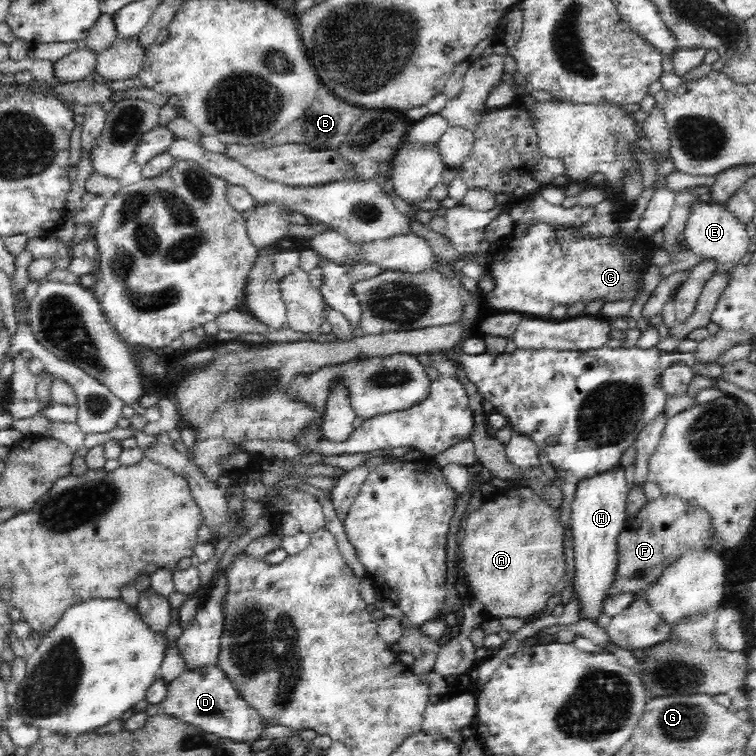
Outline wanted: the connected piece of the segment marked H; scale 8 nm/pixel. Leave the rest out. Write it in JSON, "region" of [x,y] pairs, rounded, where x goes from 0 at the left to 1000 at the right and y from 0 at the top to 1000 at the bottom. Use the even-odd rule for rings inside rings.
{"region":[[[823,615],[786,631],[765,635],[759,661],[755,665],[755,701],[758,728],[762,733],[762,765],[759,778],[770,791],[770,810],[794,820],[799,792],[807,788],[819,746],[819,706],[829,694],[829,656],[833,651],[833,623]]]}

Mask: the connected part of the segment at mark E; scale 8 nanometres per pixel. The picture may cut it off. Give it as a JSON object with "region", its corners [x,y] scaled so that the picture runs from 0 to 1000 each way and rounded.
{"region":[[[934,259],[921,265],[913,275],[913,284],[906,294],[906,323],[930,344],[948,344],[951,349],[968,347],[971,352],[980,348],[981,340],[989,333],[992,313],[987,298],[976,292],[960,275],[947,267],[938,267]]]}

